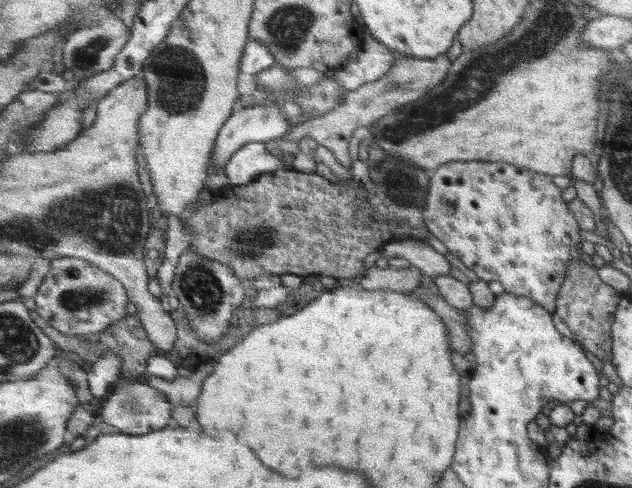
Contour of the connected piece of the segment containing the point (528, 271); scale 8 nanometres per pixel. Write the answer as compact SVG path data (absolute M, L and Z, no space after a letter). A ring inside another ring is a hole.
M452 161L430 173L430 178L423 220L427 231L444 243L449 257L464 263L485 282L500 281L507 294L535 299L554 313L566 268L572 260L581 260L578 233L582 229L578 229L576 219L560 197L560 189L554 187L550 177L503 161Z

